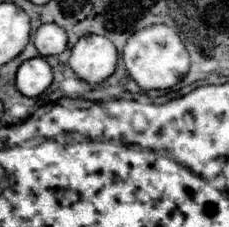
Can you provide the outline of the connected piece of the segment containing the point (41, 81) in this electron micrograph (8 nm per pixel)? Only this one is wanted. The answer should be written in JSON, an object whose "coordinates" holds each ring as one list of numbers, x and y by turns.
{"coordinates":[[38,56,22,62,22,66,16,72,16,88,30,98,40,96,52,82,52,70,50,64]]}

